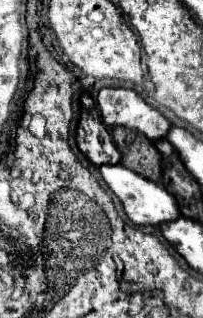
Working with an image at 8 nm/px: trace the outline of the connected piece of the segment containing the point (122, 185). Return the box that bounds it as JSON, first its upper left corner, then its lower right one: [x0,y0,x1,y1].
[101,164,179,226]

